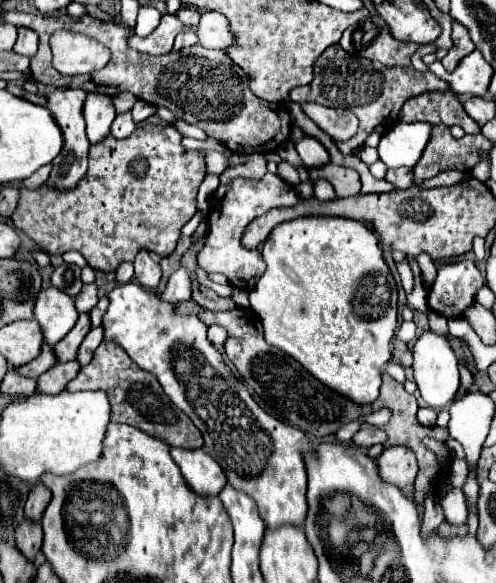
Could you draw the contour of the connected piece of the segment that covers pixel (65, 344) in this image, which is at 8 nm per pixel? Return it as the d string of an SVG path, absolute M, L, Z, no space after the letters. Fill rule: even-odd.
M81 313L77 325L53 347L53 349L57 351L57 359L59 359L61 363L65 363L65 361L77 357L77 349L79 349L81 341L85 339L85 335L89 333L89 329L91 329L89 313Z

